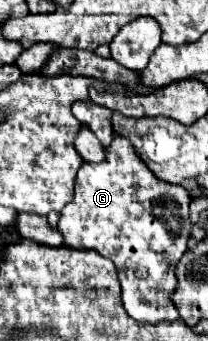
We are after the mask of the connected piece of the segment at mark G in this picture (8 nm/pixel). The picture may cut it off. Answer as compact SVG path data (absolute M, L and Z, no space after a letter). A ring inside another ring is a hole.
M115 135L107 147L105 161L85 161L81 165L75 179L75 197L67 207L63 207L57 227L65 237L65 247L93 249L115 263L121 283L121 301L129 317L151 325L161 321L173 322L179 319L179 313L171 303L171 291L175 289L175 263L181 259L183 251L187 251L189 243L189 201L191 197L183 187L155 179L149 167L135 155L129 141Z

